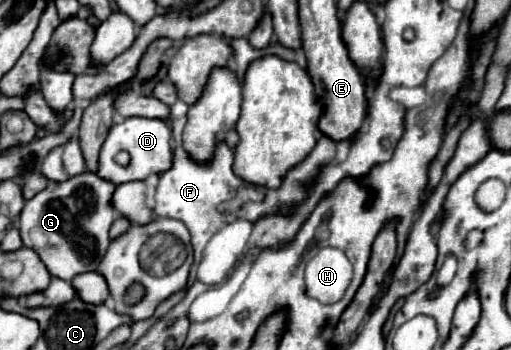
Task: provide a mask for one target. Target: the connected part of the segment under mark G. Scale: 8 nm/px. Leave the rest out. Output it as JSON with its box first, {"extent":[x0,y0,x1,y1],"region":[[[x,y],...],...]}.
{"extent":[19,171,117,281],"region":[[[85,171],[63,183],[51,181],[47,189],[25,203],[25,209],[19,215],[21,241],[25,247],[39,253],[39,259],[53,277],[71,281],[79,273],[97,271],[103,253],[107,253],[111,243],[109,227],[117,219],[115,209],[109,205],[113,189],[113,183]]]}

